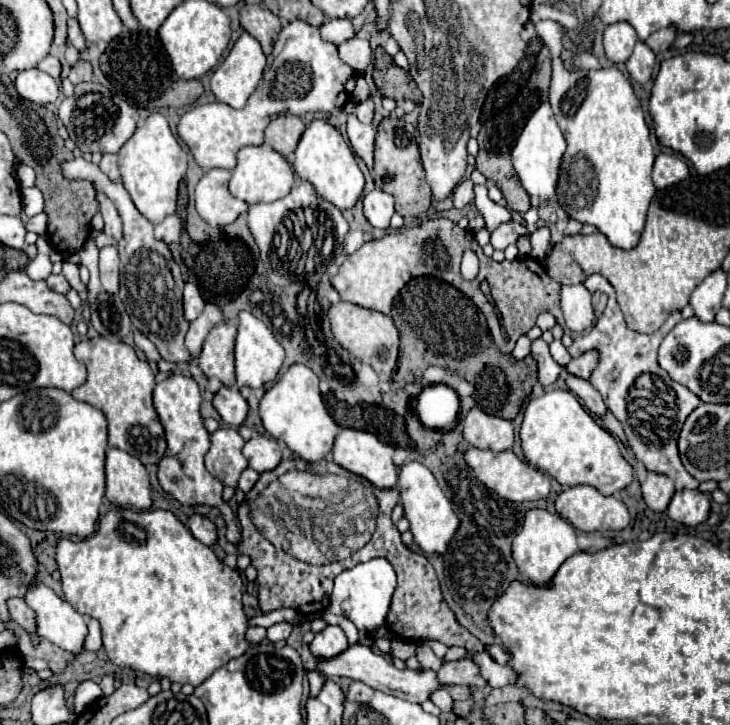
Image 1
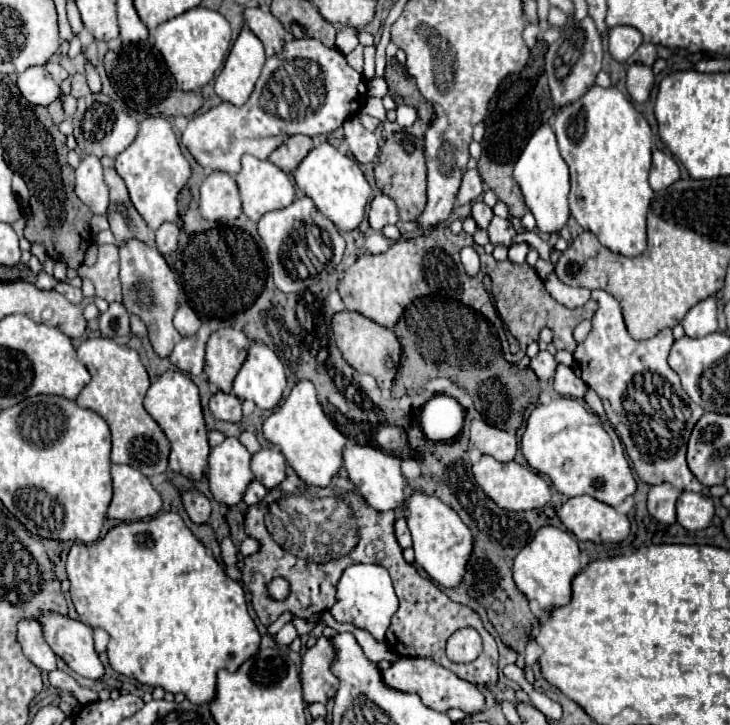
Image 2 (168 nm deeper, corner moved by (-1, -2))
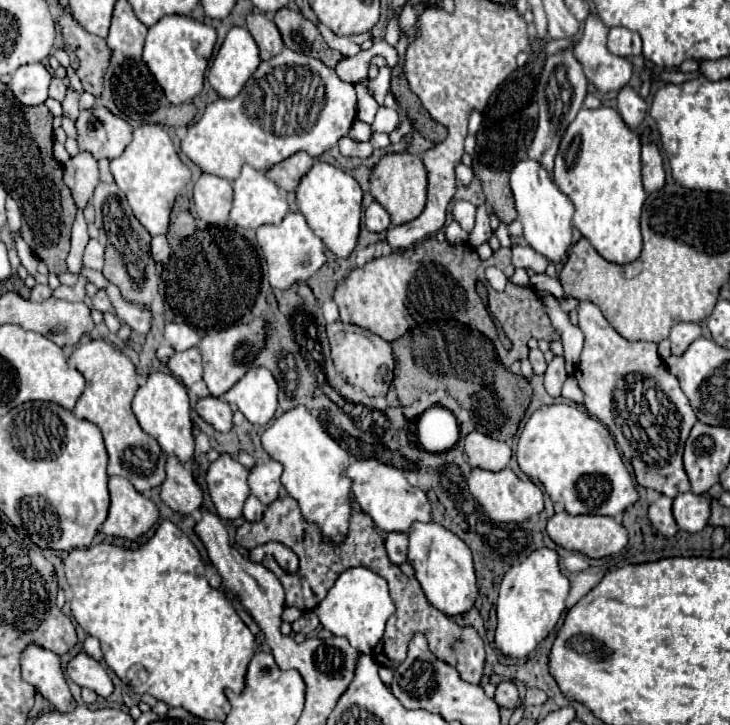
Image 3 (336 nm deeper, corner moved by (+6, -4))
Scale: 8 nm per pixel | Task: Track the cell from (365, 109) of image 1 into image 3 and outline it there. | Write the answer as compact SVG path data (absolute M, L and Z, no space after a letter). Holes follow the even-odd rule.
M355 121L351 131L349 131L349 139L353 139L353 141L369 141L371 139L371 127L367 123Z

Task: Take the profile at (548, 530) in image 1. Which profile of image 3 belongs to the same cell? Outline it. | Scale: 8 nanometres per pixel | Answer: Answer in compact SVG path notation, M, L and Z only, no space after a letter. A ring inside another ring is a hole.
M537 549L519 567L511 567L499 587L495 647L505 657L521 659L529 655L557 625L565 599L569 595L569 579L559 569L559 555L551 549Z

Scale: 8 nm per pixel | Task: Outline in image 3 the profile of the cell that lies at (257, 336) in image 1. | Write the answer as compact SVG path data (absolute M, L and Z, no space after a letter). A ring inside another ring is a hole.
M251 367L223 399L233 403L253 425L267 425L277 409L277 381L265 367Z

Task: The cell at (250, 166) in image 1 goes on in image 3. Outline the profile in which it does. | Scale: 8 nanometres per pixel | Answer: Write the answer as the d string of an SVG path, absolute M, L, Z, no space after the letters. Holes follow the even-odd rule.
M243 165L239 179L233 181L235 199L231 209L231 221L243 229L257 229L261 225L277 225L283 221L283 217L289 213L287 199L281 195L279 187L265 177L265 173L253 169L251 165Z

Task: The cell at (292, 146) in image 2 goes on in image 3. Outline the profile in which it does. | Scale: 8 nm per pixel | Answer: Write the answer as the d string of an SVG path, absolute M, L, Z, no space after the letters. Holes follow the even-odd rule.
M295 153L293 157L277 163L265 175L283 191L295 191L299 179L313 167L313 157L307 153Z

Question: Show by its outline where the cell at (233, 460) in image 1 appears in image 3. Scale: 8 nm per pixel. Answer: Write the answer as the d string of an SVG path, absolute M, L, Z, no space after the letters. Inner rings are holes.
M221 455L211 463L205 481L217 515L225 521L239 519L243 515L243 503L249 497L247 469L229 455Z

